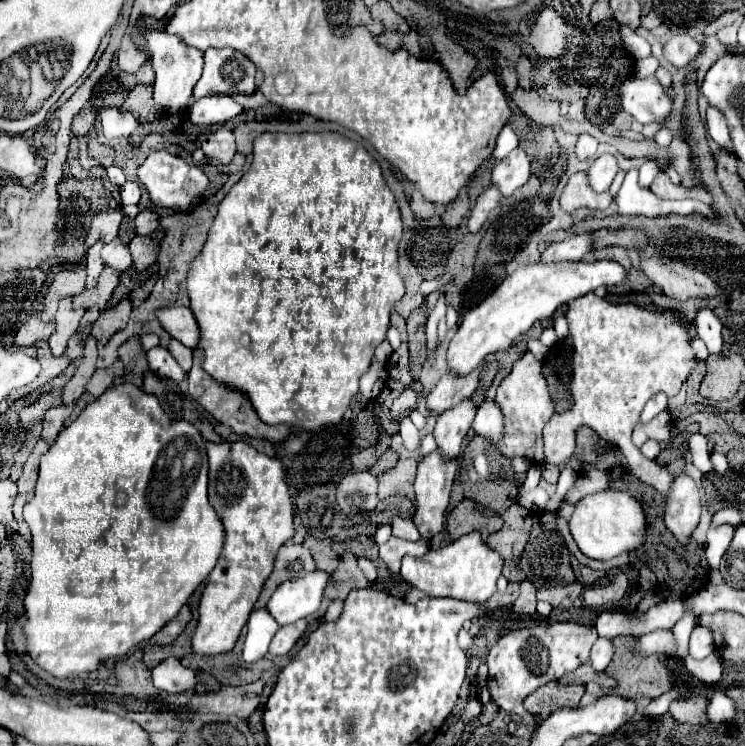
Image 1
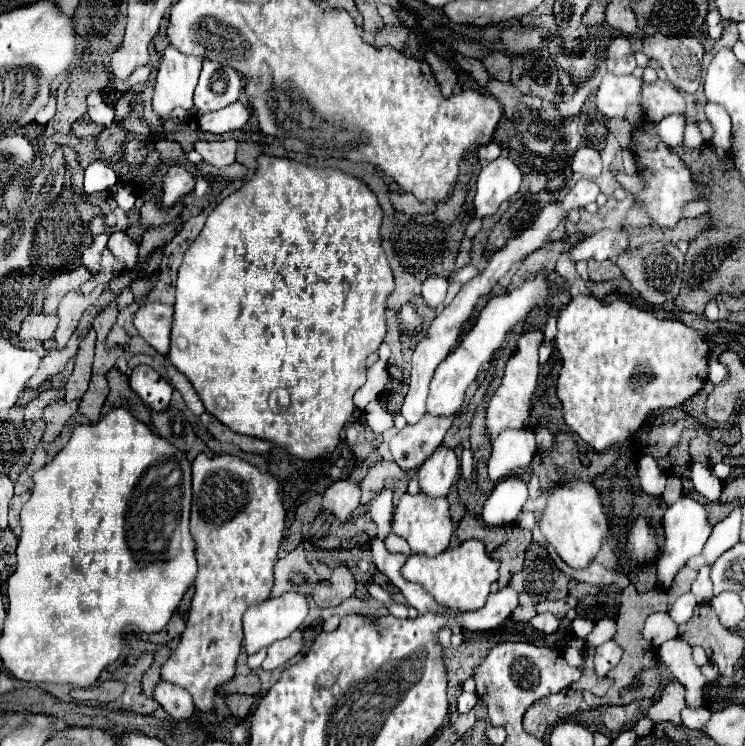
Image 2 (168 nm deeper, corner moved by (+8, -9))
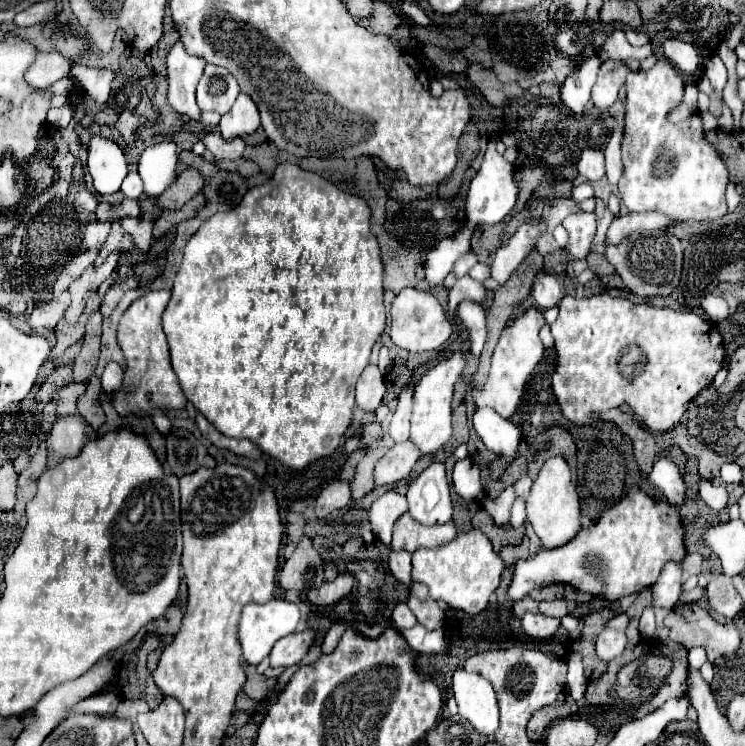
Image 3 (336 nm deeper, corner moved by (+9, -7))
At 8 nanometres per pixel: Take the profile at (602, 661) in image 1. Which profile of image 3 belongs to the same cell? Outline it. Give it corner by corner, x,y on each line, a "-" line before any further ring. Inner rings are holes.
603,630
597,638
597,656
603,662
611,662
613,658
617,658
627,646
627,638
625,632
619,630

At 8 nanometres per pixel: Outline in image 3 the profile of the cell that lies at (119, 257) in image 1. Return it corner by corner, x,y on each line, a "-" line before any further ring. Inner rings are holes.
123,218
121,220
121,226
131,236
133,244
139,250
145,252
149,248
149,244
151,244
151,228
153,228
153,222
151,220
143,220
143,218

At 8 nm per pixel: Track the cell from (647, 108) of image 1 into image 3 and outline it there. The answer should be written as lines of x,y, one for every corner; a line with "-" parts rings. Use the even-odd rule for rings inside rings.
609,60
609,62
601,64
597,82
595,82
593,92
591,92
591,100
601,112
607,112
615,104
619,88
625,86
627,74
629,74
629,68
623,62

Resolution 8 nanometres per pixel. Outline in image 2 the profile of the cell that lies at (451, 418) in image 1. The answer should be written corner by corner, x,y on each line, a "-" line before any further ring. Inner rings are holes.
438,448
418,470
420,492
430,498
446,498
458,474
460,474
460,464
454,450

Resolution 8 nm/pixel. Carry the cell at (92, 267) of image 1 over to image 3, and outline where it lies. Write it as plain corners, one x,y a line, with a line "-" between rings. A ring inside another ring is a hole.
93,220
91,224
87,224
85,228
85,238
83,238
83,244
87,248
101,248
107,234
111,230
111,222
97,222

